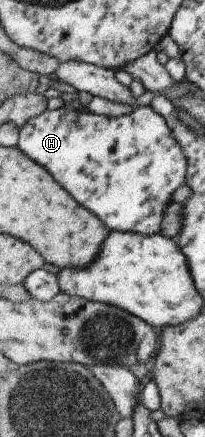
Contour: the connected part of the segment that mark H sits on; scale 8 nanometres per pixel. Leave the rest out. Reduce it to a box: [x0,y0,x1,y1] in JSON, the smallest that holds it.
[18,105,189,236]

